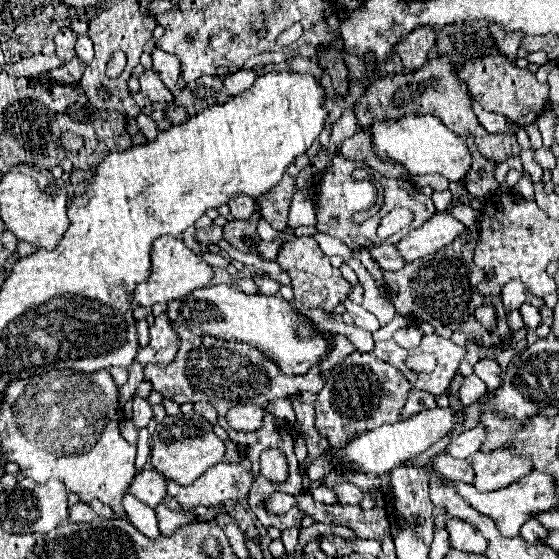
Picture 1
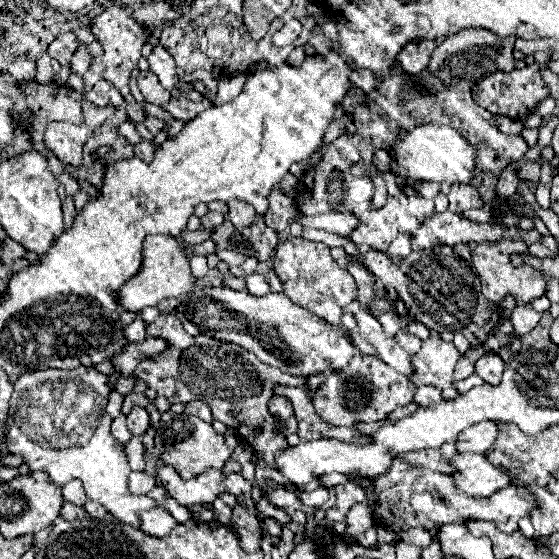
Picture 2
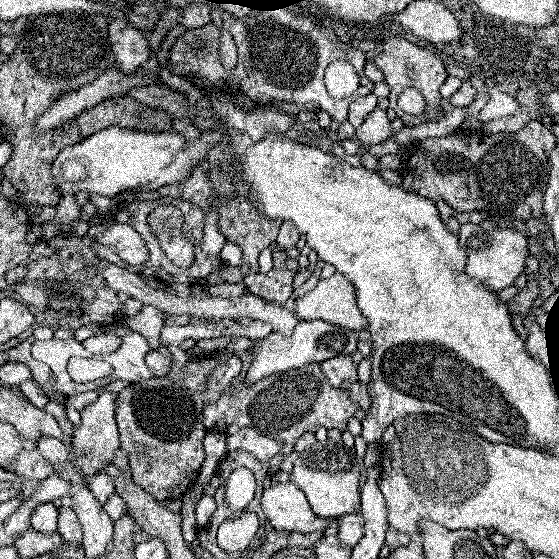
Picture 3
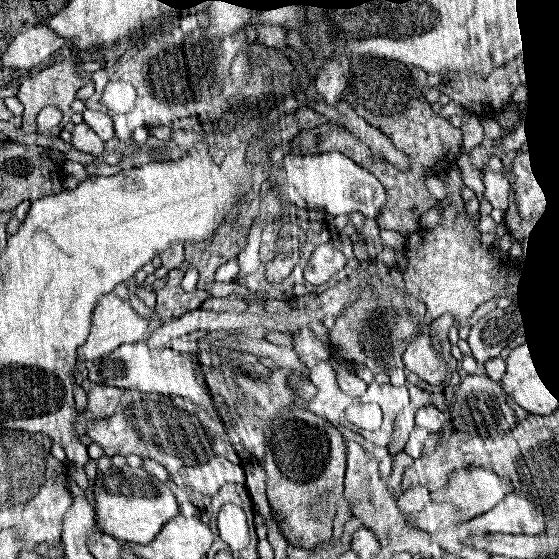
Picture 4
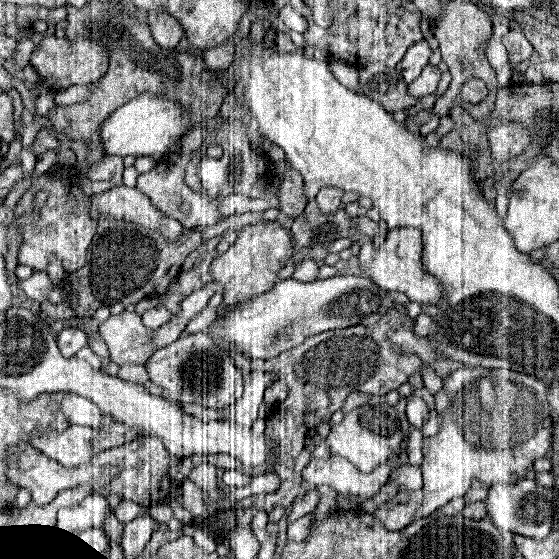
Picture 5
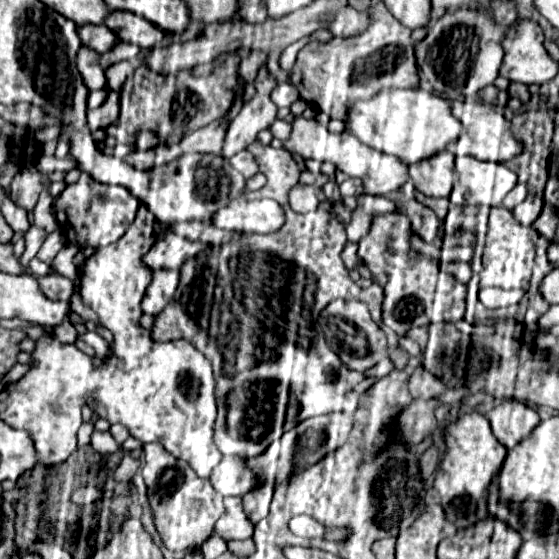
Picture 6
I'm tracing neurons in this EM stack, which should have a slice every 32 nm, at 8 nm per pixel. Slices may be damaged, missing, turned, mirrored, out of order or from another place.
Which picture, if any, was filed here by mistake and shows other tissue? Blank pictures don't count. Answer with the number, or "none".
6

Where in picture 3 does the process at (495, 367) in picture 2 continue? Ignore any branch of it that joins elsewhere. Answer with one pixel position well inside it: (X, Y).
(13, 374)

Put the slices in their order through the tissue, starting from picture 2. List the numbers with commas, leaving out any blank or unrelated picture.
2, 5, 1, 4, 3

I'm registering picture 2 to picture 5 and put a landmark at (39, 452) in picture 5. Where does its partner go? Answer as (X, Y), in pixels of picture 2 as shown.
(513, 483)

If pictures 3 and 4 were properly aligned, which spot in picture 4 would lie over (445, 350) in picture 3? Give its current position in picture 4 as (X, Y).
(3, 370)

